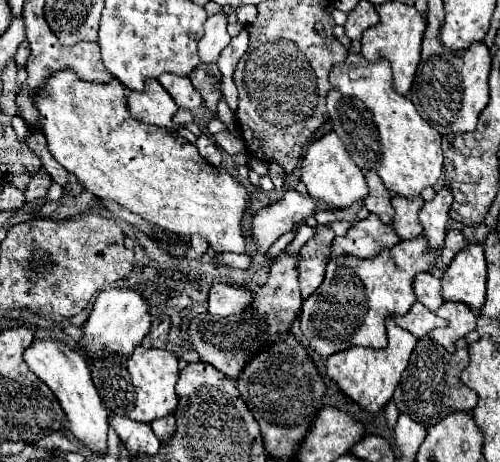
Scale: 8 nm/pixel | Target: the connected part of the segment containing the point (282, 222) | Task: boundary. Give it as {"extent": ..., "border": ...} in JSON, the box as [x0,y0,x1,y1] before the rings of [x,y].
{"extent":[252,191,324,253],"border":[[[286,191],[282,201],[258,209],[252,217],[252,237],[256,239],[256,251],[266,253],[268,247],[286,231],[294,229],[294,223],[302,223],[314,215],[316,209],[324,209],[312,197],[302,197],[296,191]]]}

